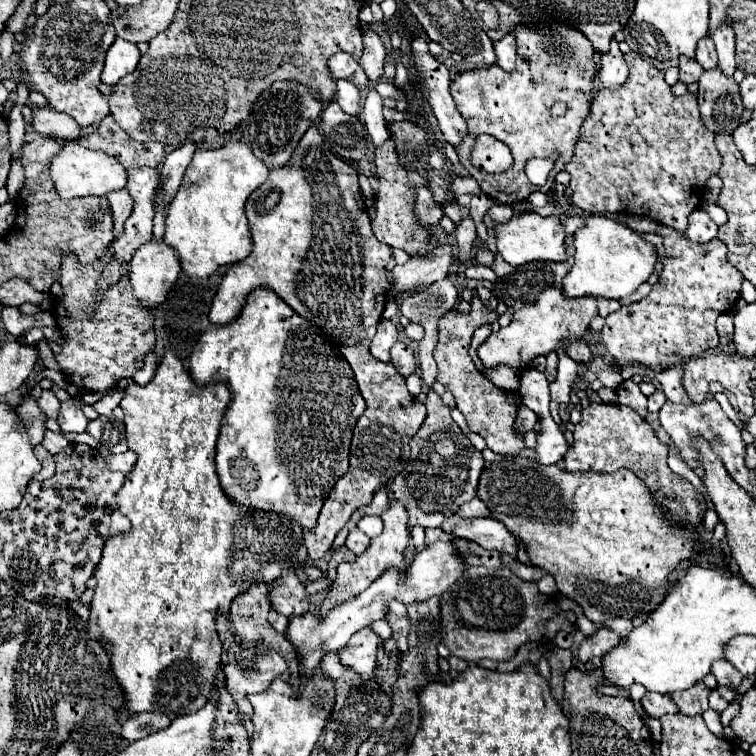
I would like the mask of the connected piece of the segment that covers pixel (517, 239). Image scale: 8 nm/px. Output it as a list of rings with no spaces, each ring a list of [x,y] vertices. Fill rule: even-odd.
[[[528,212],[522,216],[514,216],[508,224],[496,228],[496,242],[498,254],[512,266],[522,266],[536,260],[548,262],[566,262],[566,248],[564,248],[564,226],[558,216],[540,216],[536,212]]]

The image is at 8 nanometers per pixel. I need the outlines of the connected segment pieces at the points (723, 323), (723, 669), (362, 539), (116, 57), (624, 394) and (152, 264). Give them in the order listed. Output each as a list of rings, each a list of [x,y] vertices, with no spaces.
[[[723,313],[716,321],[716,328],[719,334],[721,344],[732,341],[734,334],[733,320],[730,315]]]
[[[716,660],[714,662],[714,668],[712,668],[712,674],[716,676],[718,684],[720,686],[732,686],[732,688],[738,688],[740,682],[742,682],[742,674],[738,670],[734,670],[732,664],[728,664],[726,660]]]
[[[354,528],[354,530],[348,534],[348,538],[346,538],[346,546],[358,556],[358,554],[362,554],[362,552],[370,546],[370,538],[368,538],[364,532],[360,532],[358,528]]]
[[[116,38],[114,44],[110,46],[110,52],[106,52],[106,60],[102,68],[102,82],[108,86],[116,84],[122,76],[130,74],[138,66],[138,60],[140,60],[140,52],[136,44]]]
[[[622,382],[618,384],[616,388],[616,404],[622,404],[622,406],[628,406],[632,408],[636,414],[640,414],[642,418],[646,418],[648,410],[646,410],[646,396],[640,392],[640,386],[634,384],[634,382]]]
[[[146,242],[130,262],[130,282],[134,298],[146,308],[156,310],[176,284],[180,264],[176,254],[164,242]]]

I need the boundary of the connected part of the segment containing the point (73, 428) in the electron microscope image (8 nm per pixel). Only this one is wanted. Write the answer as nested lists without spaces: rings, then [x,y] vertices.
[[[72,396],[62,402],[60,414],[58,414],[58,424],[64,432],[86,432],[88,418],[82,412],[82,400],[80,396]]]

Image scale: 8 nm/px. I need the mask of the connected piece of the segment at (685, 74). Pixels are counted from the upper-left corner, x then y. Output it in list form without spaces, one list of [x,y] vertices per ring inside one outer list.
[[[680,56],[678,70],[680,70],[680,82],[684,82],[684,84],[698,82],[698,78],[702,74],[702,66],[694,58],[686,58],[686,56]]]

